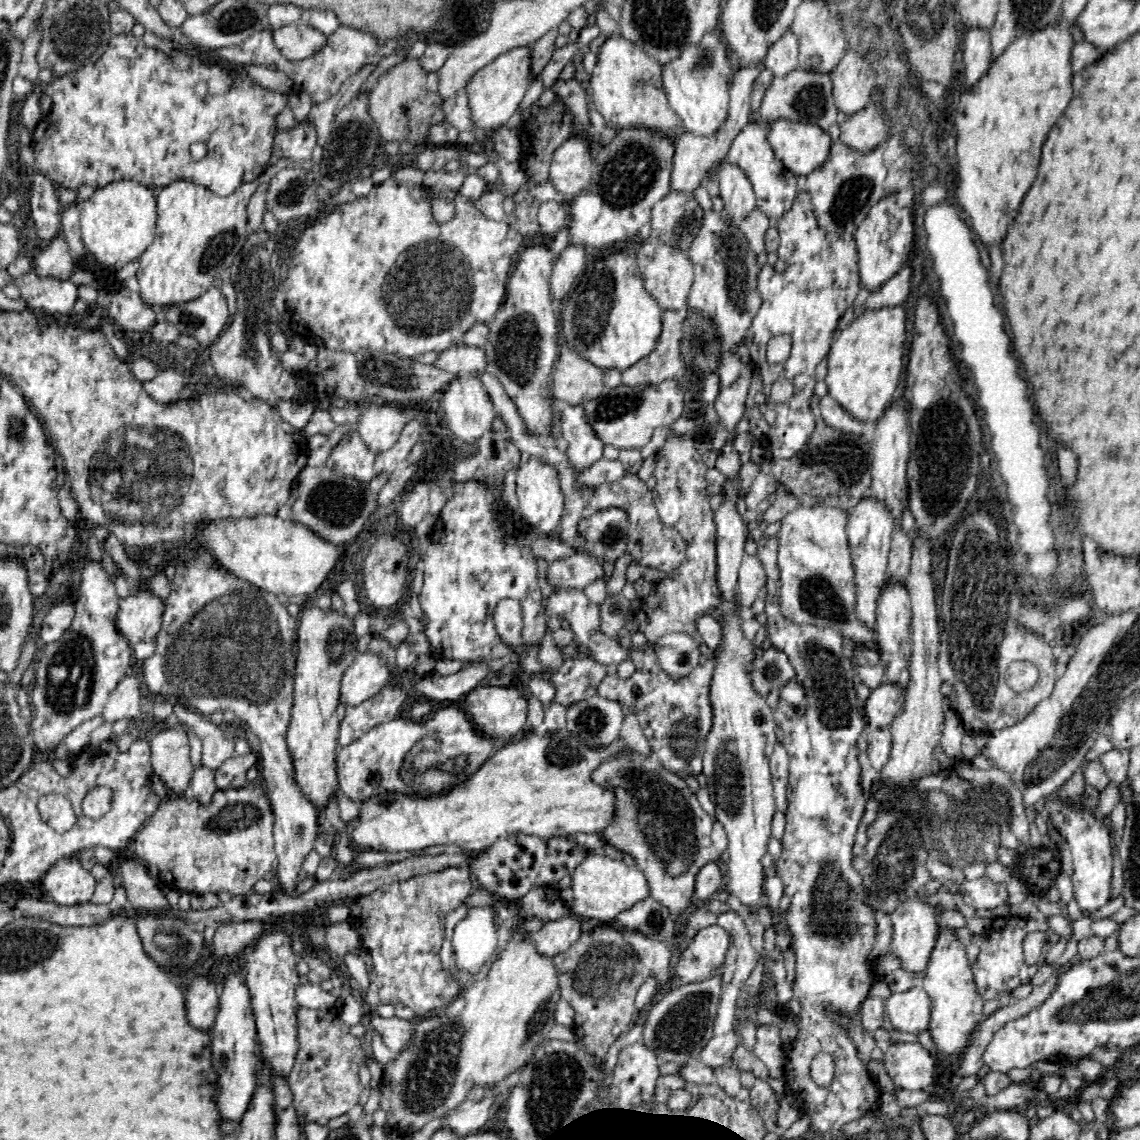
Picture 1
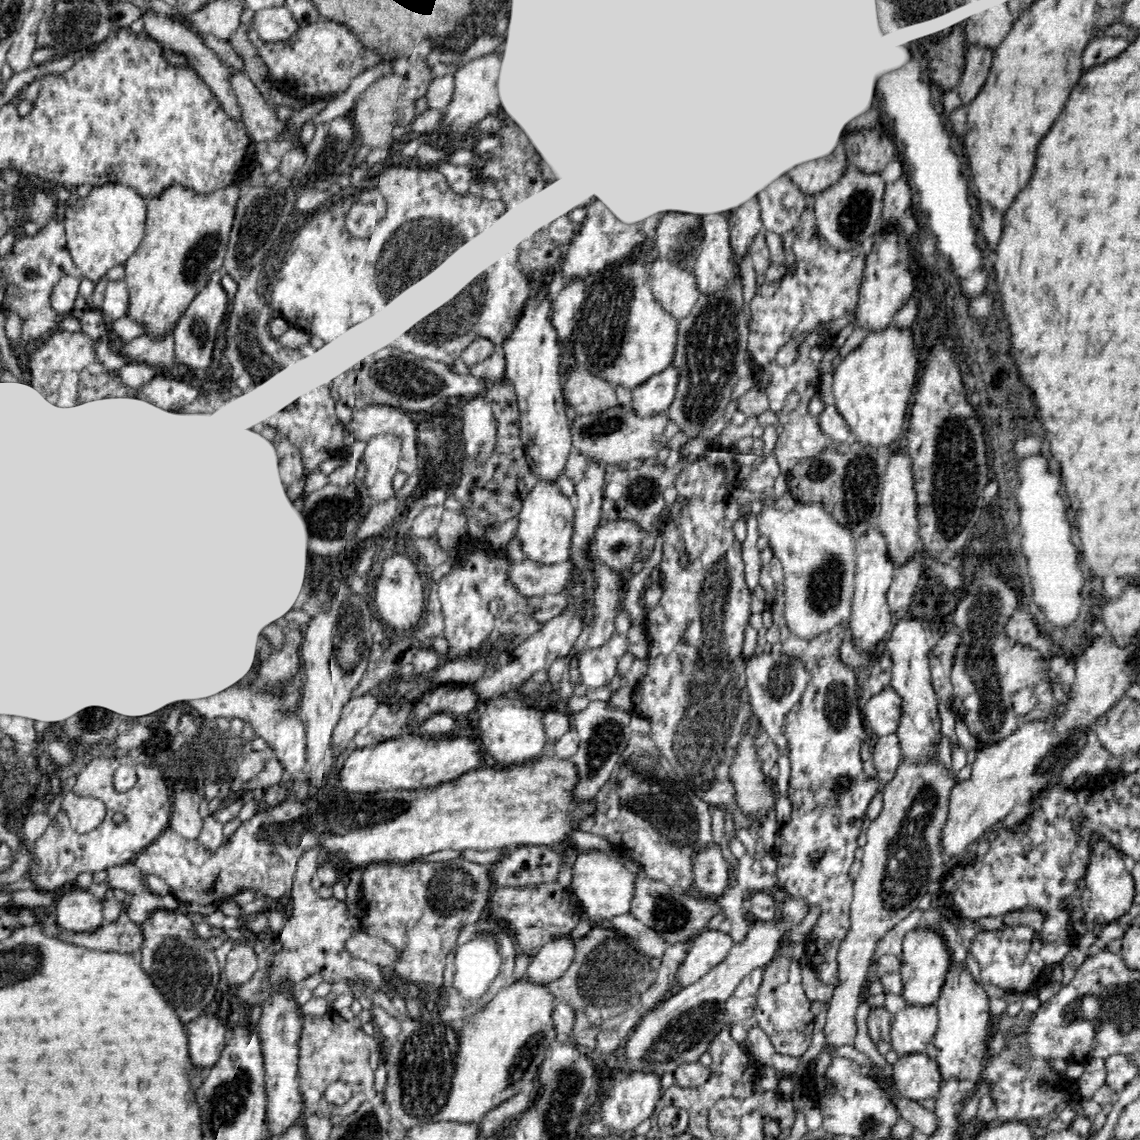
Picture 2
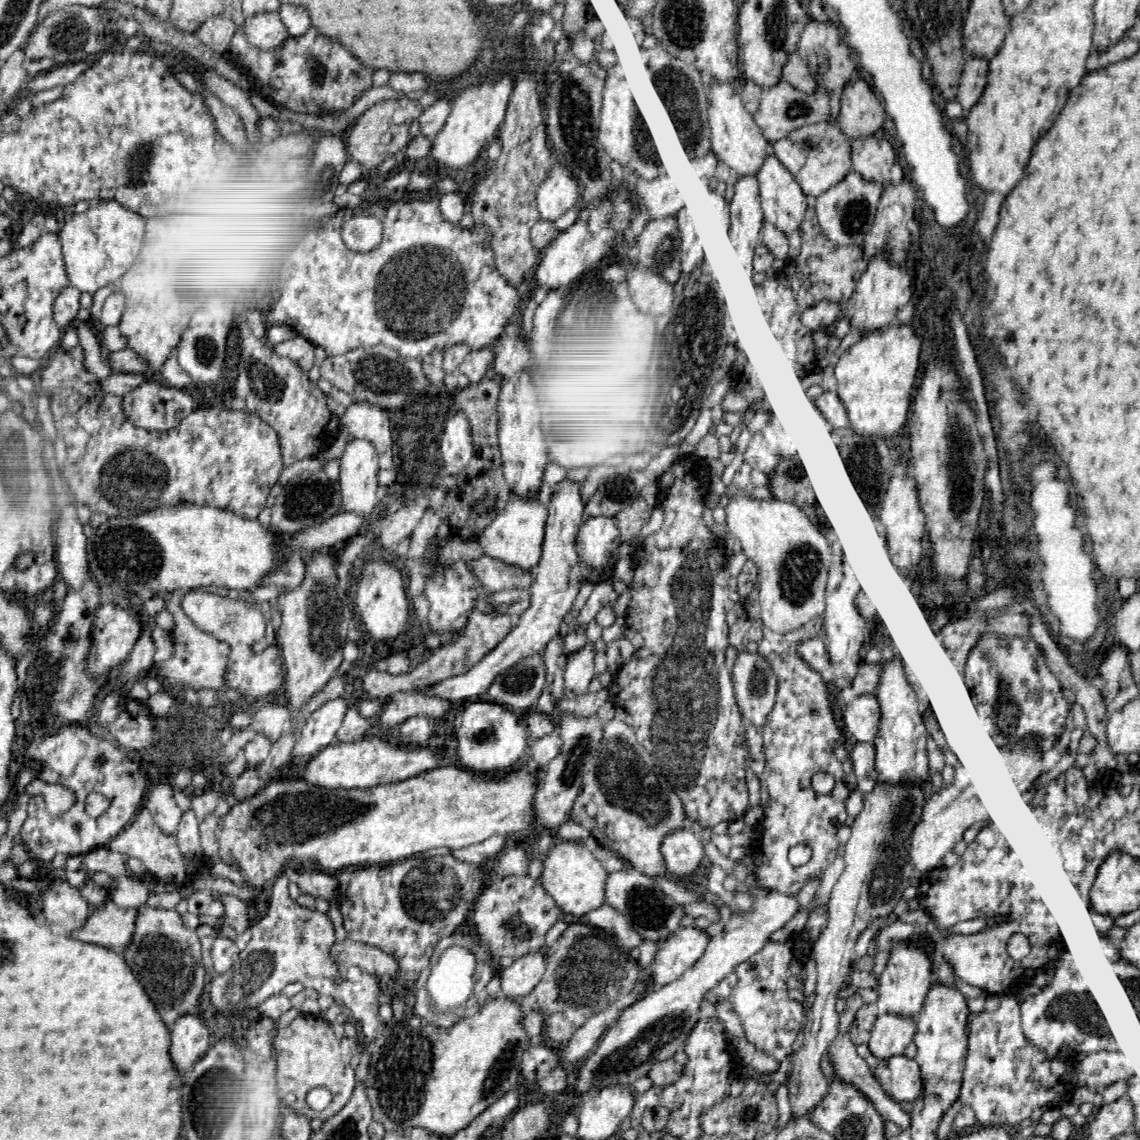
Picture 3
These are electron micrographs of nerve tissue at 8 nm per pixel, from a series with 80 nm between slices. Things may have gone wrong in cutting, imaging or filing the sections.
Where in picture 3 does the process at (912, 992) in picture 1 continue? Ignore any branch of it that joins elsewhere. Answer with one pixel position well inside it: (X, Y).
(892, 1035)

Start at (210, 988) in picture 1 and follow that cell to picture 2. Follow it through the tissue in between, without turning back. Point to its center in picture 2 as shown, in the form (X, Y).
(208, 1036)

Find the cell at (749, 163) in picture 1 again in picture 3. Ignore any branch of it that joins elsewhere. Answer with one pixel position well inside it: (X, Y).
(783, 202)

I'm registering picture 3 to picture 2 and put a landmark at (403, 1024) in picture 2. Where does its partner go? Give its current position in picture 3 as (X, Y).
(382, 1028)

